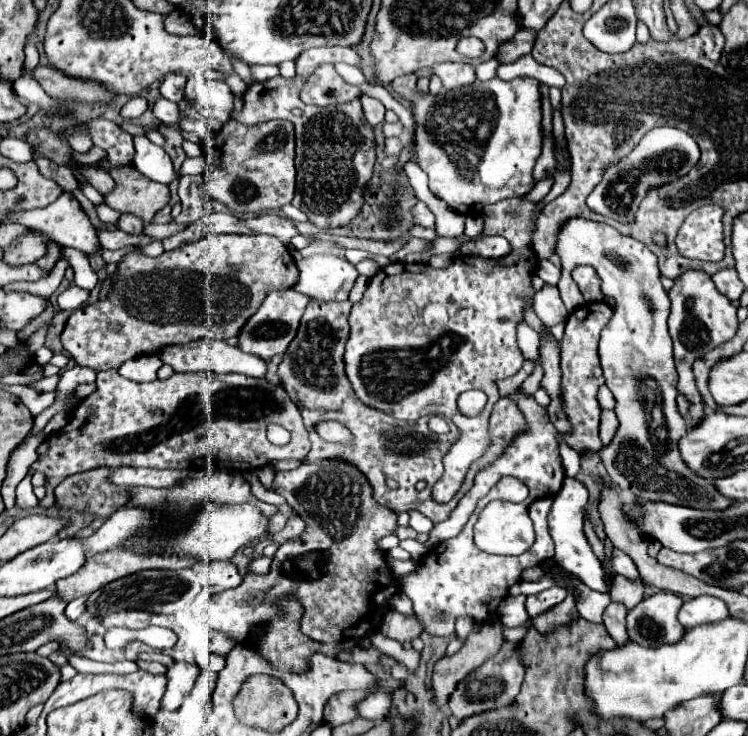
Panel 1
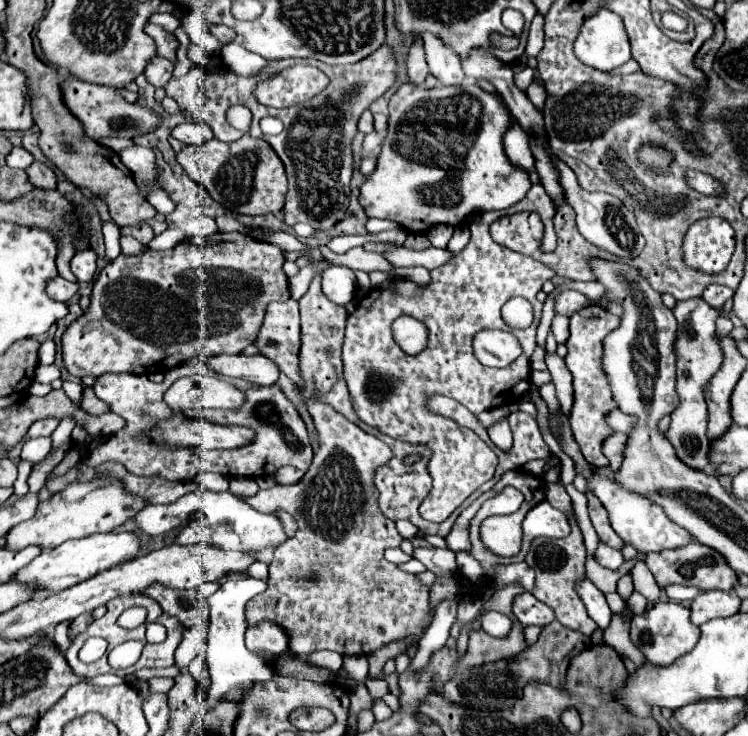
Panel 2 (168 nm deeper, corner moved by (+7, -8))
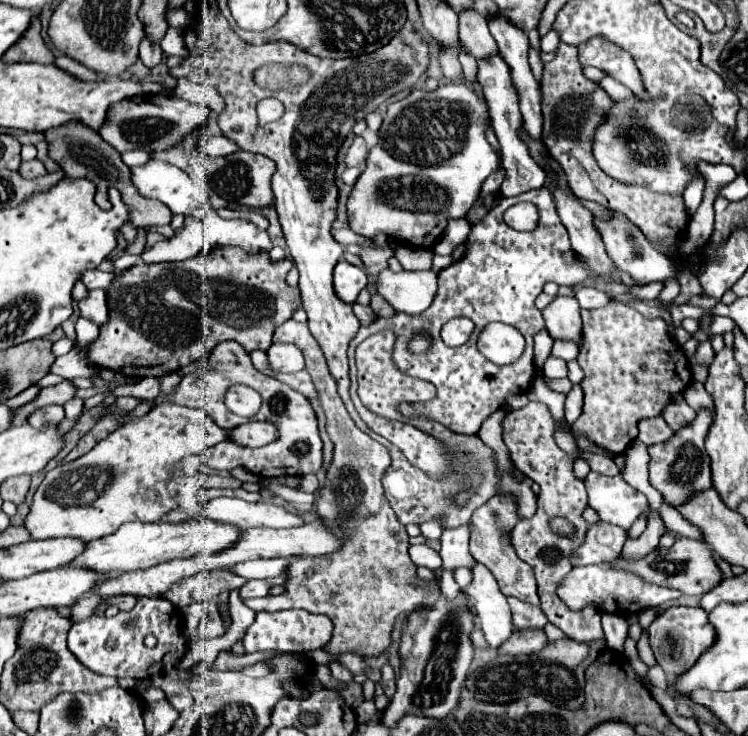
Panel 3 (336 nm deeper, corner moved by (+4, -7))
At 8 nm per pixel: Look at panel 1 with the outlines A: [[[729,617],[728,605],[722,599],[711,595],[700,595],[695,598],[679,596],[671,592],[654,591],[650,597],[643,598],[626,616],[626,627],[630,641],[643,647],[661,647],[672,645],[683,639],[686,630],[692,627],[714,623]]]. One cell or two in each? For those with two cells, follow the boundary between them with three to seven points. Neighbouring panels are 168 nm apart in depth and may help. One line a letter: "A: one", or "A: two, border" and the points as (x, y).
A: two, border (685, 599), (677, 613), (678, 621), (685, 630)

